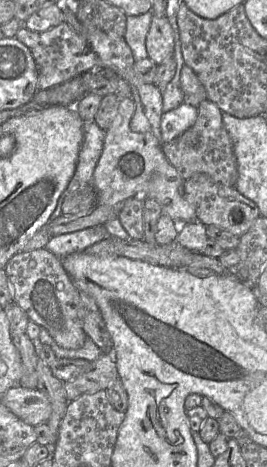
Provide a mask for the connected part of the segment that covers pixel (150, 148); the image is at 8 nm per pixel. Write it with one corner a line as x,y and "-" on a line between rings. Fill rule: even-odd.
132,98
120,99
116,116
105,131
104,146
93,173
93,187
98,205
122,204
130,198
152,198
180,226
196,219
195,206
183,194
184,179
167,160
162,152
160,141
151,132
134,132
130,121
135,112

